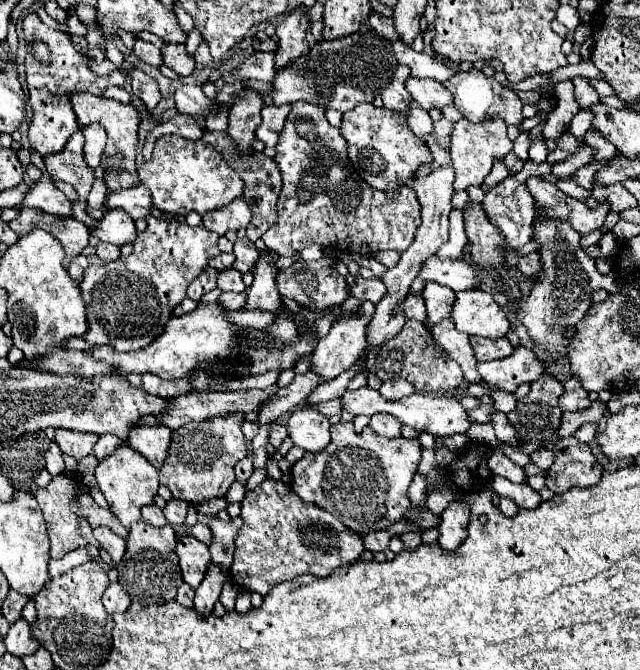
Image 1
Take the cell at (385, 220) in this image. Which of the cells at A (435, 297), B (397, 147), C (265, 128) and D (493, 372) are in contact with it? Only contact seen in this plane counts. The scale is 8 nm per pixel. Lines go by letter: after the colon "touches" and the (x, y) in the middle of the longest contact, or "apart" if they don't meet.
A: apart
B: touches (359, 174)
C: touches (283, 125)
D: apart

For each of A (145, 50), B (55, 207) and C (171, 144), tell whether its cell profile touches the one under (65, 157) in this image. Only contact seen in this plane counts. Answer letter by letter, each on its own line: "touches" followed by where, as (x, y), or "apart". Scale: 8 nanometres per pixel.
A: apart
B: touches (50, 175)
C: apart

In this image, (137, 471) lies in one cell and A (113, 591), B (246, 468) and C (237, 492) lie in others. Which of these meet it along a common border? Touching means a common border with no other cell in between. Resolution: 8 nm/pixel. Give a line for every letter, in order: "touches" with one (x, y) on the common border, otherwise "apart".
A: apart
B: apart
C: apart

